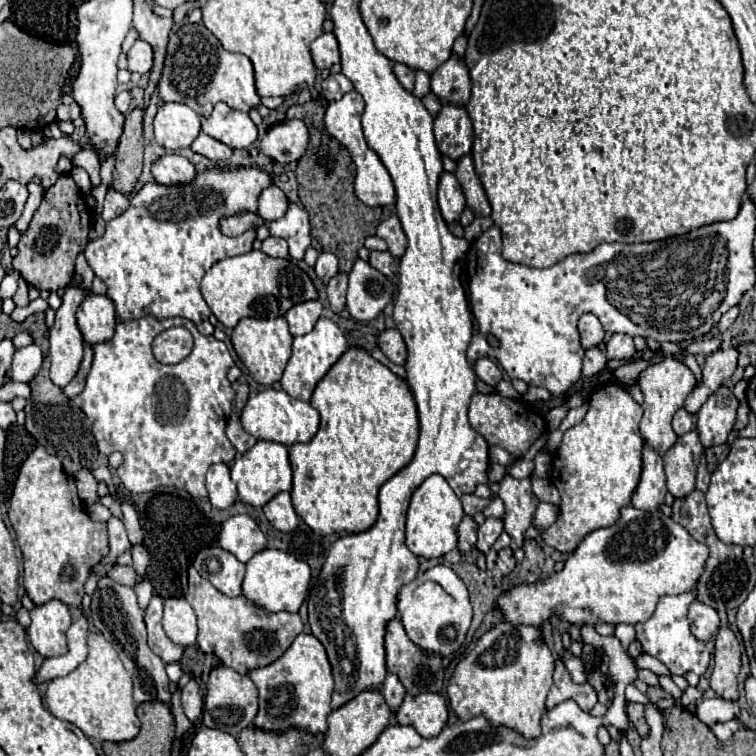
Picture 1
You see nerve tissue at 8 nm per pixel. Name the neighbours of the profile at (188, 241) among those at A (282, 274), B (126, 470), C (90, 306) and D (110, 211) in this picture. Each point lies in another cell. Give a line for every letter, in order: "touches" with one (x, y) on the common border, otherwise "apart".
A: touches (210, 268)
B: touches (160, 318)
C: touches (114, 306)
D: touches (120, 213)

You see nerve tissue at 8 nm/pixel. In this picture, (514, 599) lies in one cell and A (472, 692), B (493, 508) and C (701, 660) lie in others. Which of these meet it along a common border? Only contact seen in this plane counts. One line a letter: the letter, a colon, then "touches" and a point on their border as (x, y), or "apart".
A: touches (521, 624)
B: apart
C: touches (657, 602)

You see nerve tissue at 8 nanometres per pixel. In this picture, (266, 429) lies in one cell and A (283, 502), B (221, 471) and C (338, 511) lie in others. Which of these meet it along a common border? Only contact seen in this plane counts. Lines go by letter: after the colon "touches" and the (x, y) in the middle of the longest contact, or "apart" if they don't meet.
A: apart
B: apart
C: touches (318, 426)

